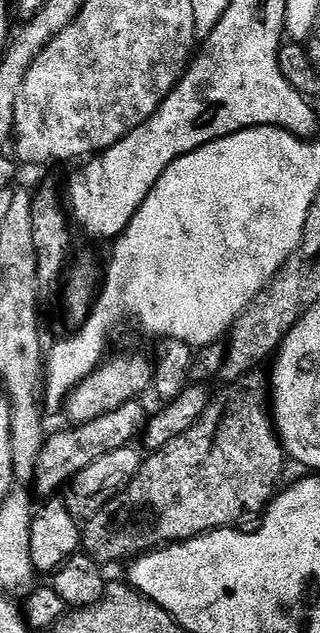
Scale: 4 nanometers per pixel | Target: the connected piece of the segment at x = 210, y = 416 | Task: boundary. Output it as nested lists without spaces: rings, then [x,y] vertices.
[[[257,370],[247,372],[242,378],[225,383],[224,389],[220,393],[216,392],[211,397],[211,404],[200,418],[180,437],[174,438],[165,448],[153,451],[147,459],[141,463],[138,474],[134,474],[131,482],[125,486],[120,495],[115,496],[107,506],[98,514],[94,514],[82,528],[82,548],[87,555],[91,556],[97,564],[101,566],[109,566],[108,564],[116,564],[119,560],[135,561],[137,556],[143,556],[146,552],[151,552],[157,548],[162,548],[170,544],[179,544],[181,540],[193,540],[196,536],[203,536],[205,532],[214,532],[222,528],[231,528],[239,525],[239,520],[243,516],[259,517],[261,513],[267,509],[277,495],[278,489],[281,487],[280,475],[284,472],[284,460],[286,461],[286,453],[283,444],[280,442],[279,436],[276,434],[276,425],[272,419],[270,411],[270,380],[267,375],[263,376],[263,371]]]

